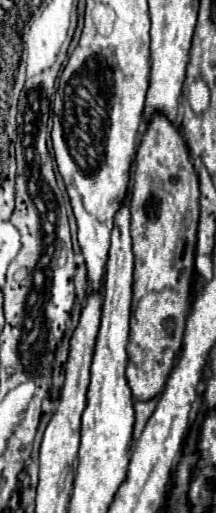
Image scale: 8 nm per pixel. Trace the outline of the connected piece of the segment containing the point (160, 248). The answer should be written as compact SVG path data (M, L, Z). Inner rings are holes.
M155 115L147 125L133 169L131 183L131 237L135 255L133 273L133 313L131 313L131 333L127 343L127 383L131 387L135 401L155 399L171 373L173 359L181 349L185 319L189 311L191 281L195 273L195 247L197 247L197 223L199 223L199 181L193 163L187 153L187 145L181 131L167 121L163 115Z

